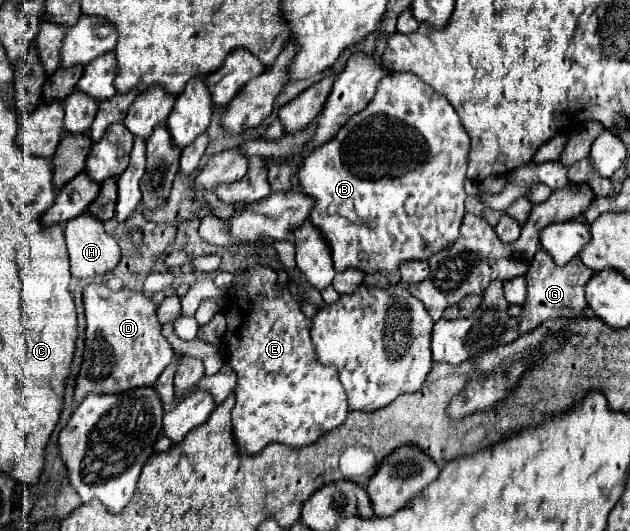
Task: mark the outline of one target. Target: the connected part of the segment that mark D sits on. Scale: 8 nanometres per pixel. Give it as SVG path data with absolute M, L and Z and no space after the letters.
M106 285L84 287L86 339L84 361L74 383L74 407L86 393L120 393L132 387L151 386L174 359L174 349L160 333L156 305L150 297L134 291L112 291Z

